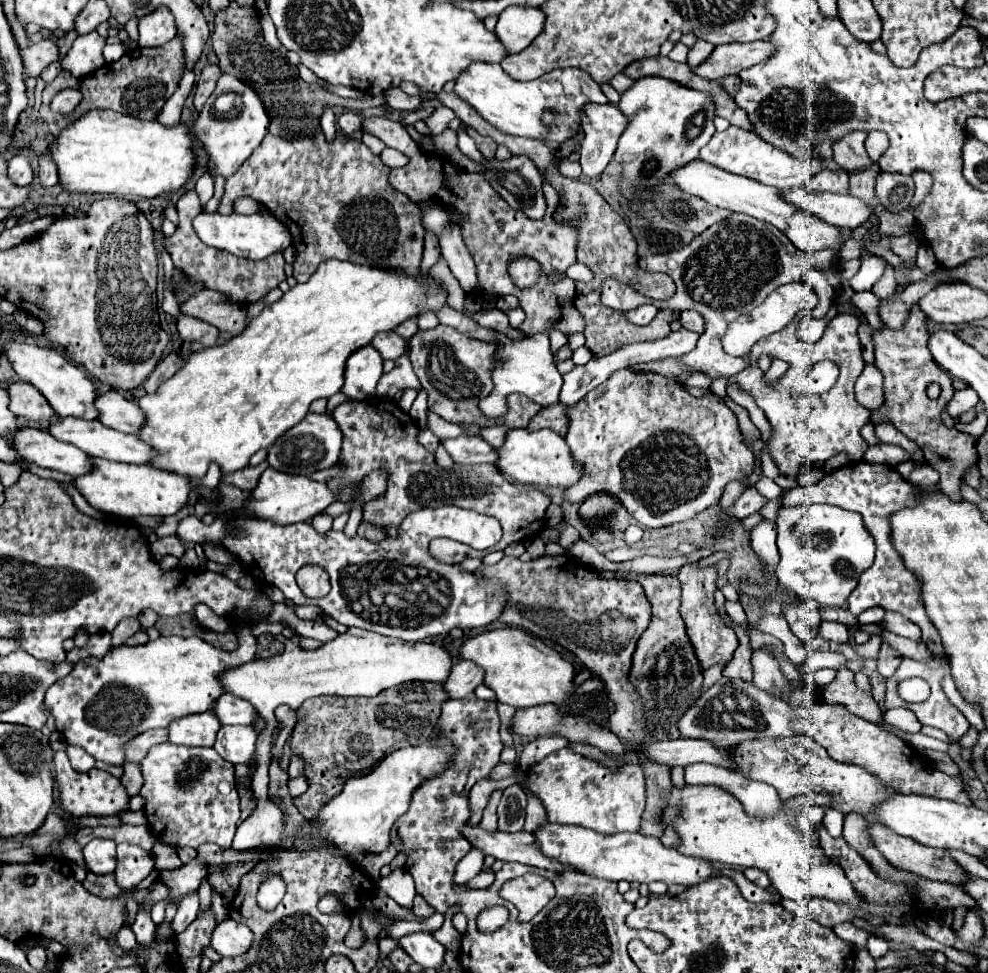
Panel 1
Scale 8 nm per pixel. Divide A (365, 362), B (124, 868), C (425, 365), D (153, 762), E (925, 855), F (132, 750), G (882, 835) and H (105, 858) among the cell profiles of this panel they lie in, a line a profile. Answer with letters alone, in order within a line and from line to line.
A
B
C
D
E G
F
H

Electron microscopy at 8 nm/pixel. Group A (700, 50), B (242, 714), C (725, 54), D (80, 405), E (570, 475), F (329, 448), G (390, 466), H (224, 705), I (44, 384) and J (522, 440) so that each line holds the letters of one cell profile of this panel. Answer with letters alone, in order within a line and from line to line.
A
B H
C
D I
E J
F
G

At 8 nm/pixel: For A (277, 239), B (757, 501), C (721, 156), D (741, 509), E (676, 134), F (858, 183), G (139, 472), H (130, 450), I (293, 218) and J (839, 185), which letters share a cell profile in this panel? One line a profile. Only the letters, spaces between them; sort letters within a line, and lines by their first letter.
A
B D
C
E
F
G
H
I
J

